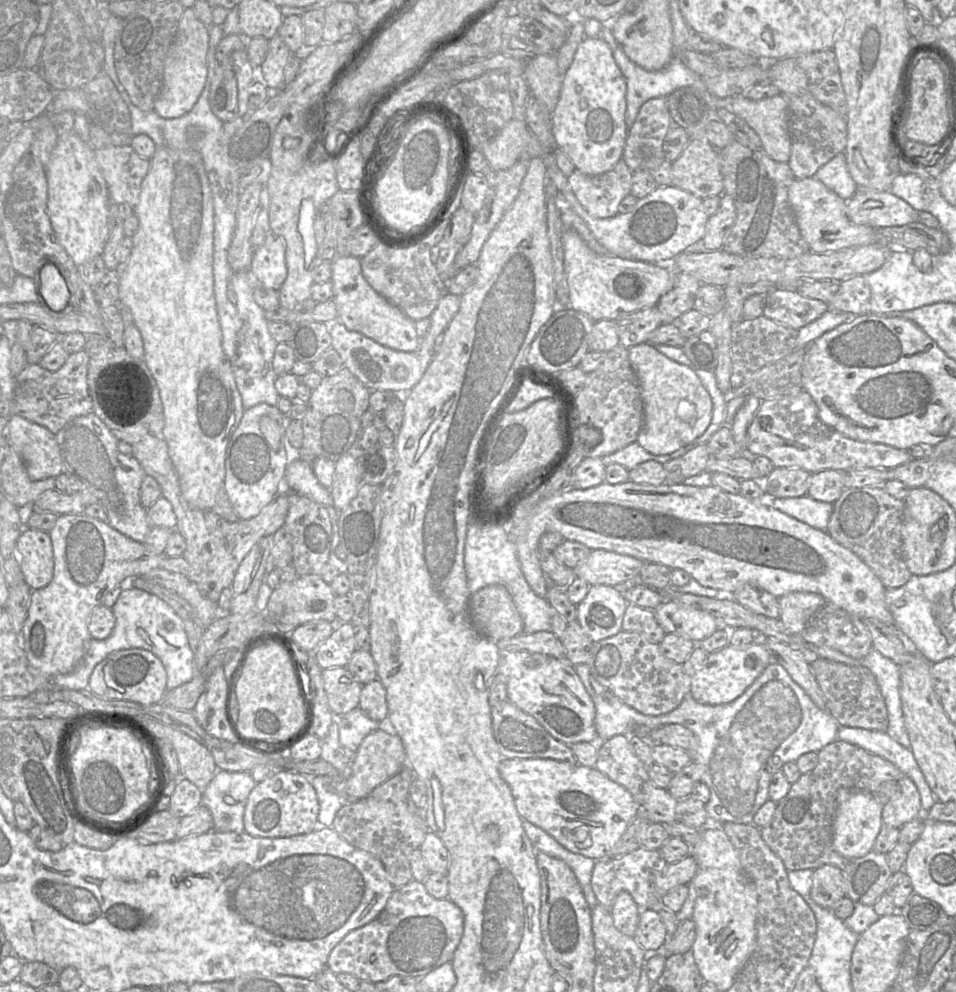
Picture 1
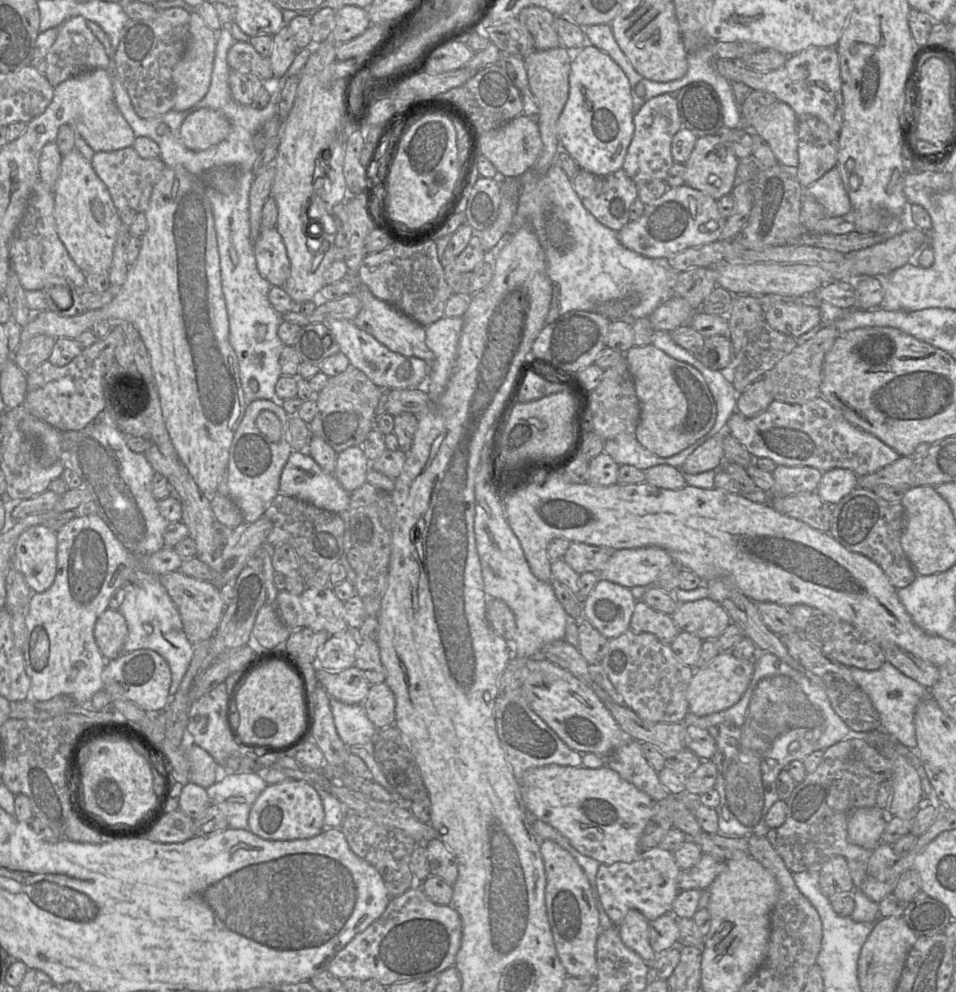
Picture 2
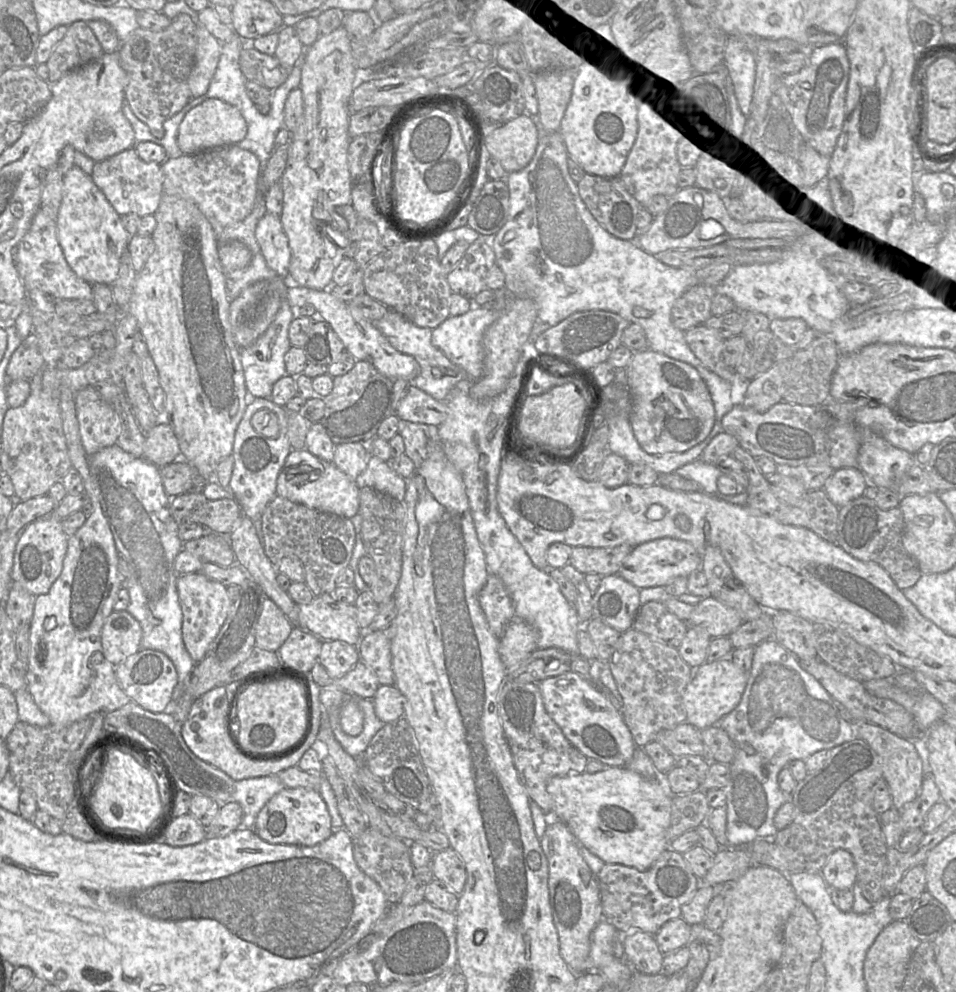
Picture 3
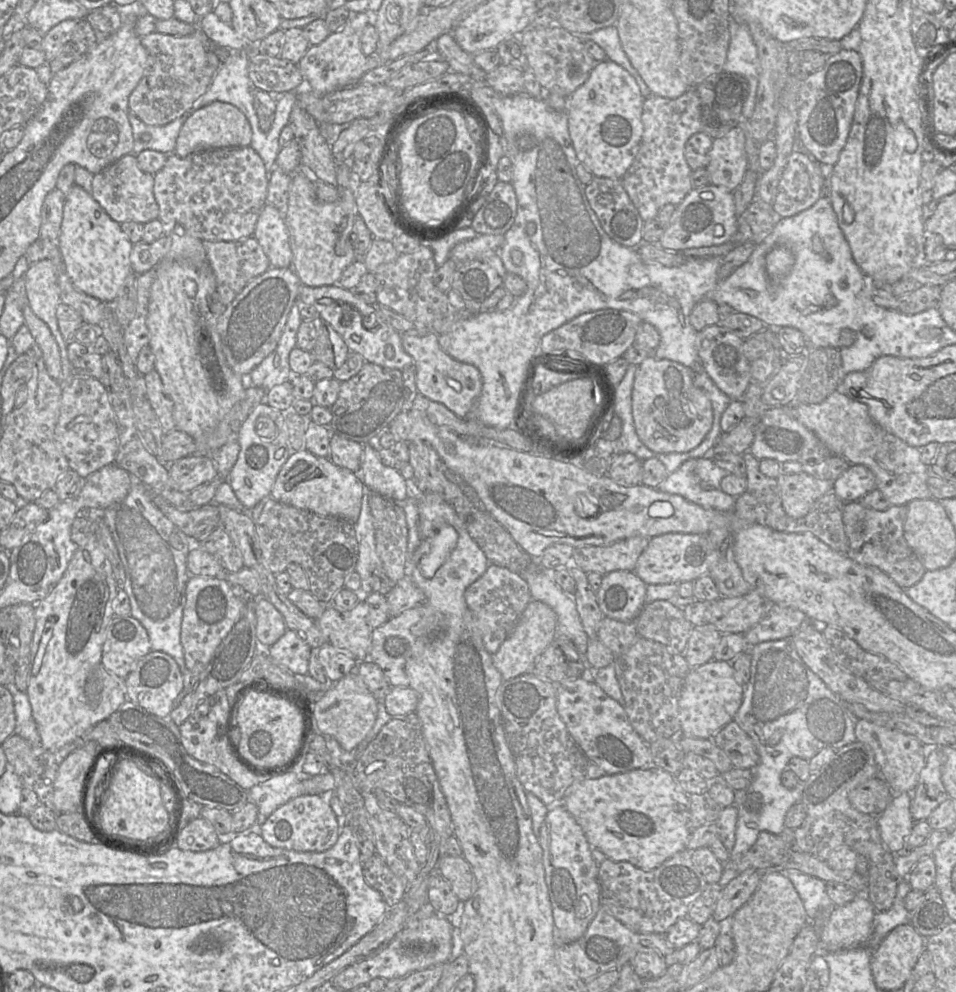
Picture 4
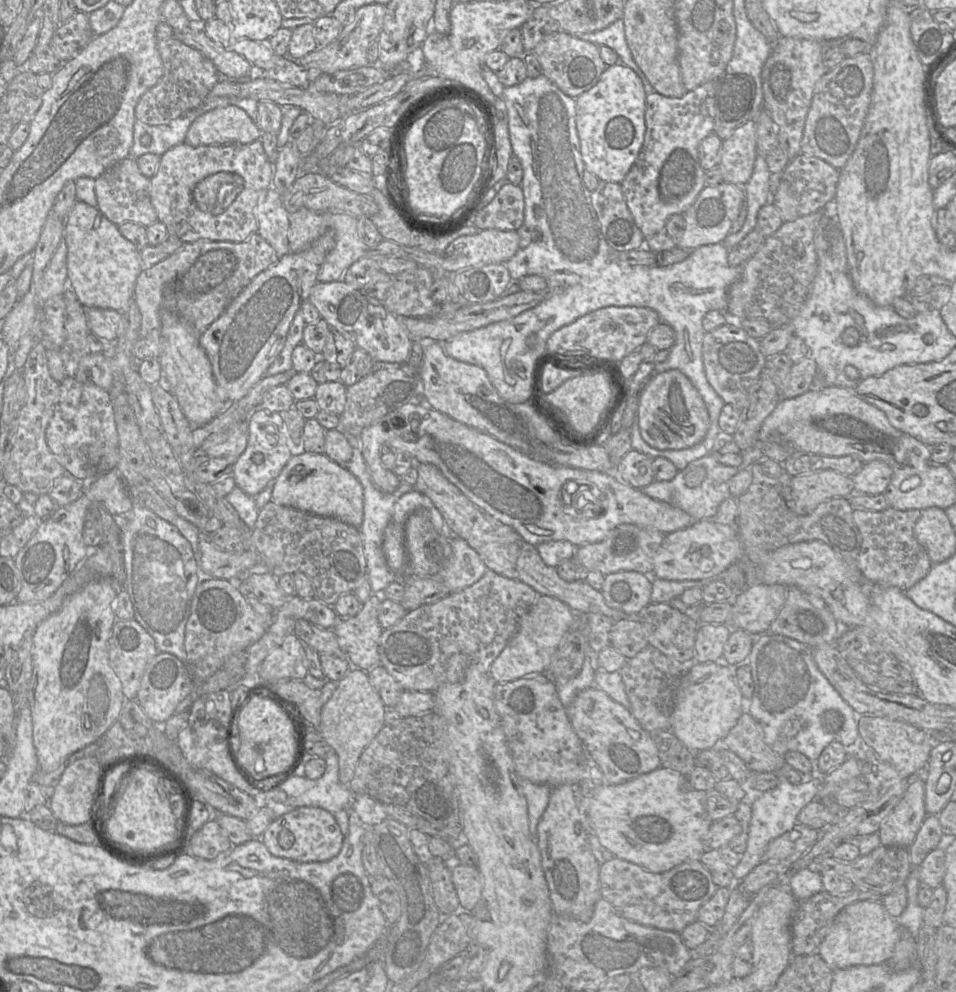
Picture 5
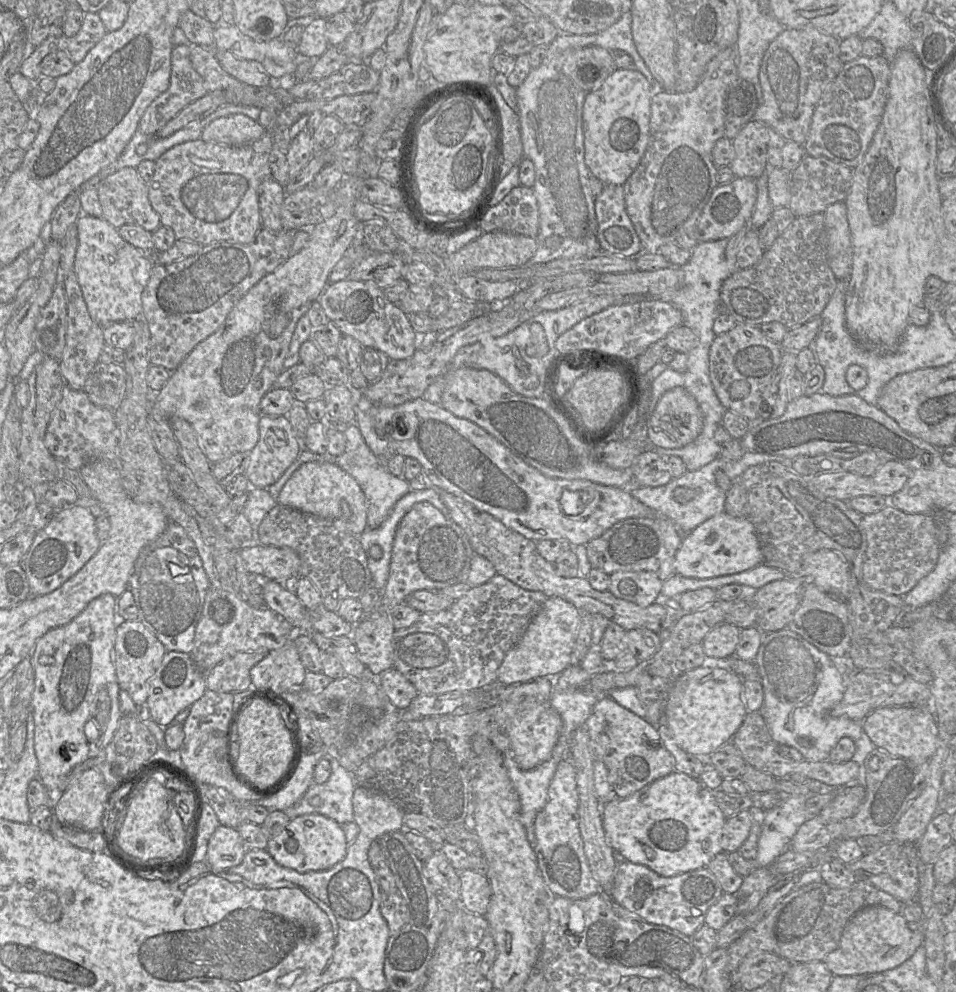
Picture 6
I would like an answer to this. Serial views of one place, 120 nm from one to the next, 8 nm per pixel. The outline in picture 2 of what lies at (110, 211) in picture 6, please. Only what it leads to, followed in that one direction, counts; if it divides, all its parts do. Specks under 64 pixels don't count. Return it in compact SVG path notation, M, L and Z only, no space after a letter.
M132 146L115 151L95 152L91 164L97 176L107 187L111 199L119 211L124 208L132 208L143 213L147 210L153 188L166 167L160 158L144 159L140 157Z

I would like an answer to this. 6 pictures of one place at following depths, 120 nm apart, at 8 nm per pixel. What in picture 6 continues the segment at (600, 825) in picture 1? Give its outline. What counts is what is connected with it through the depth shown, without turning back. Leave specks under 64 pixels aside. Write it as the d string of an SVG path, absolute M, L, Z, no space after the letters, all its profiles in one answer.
M673 771L626 798L613 797L602 804L602 819L607 843L627 861L642 864L664 877L676 876L707 867L714 856L722 852L722 829L726 821L717 805L713 791L699 779Z

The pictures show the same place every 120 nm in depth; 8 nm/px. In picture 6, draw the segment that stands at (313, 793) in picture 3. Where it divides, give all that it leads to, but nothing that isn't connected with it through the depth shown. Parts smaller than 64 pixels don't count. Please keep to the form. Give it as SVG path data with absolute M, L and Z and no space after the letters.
M305 814L291 819L279 835L269 839L266 850L280 866L306 873L332 868L345 858L348 846L339 823L320 814Z

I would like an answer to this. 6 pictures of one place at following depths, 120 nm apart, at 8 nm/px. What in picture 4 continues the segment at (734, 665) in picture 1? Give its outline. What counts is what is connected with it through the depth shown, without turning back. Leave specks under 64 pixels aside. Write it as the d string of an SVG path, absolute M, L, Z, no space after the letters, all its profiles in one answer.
M711 660L701 666L691 667L678 702L678 718L681 734L692 738L707 739L730 723L740 708L745 686L735 677L731 662Z

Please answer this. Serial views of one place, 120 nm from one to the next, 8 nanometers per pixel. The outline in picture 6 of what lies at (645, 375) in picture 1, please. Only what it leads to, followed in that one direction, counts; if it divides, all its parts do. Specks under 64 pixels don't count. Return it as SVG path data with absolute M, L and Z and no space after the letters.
M675 387L661 396L648 418L648 442L666 449L681 448L693 442L702 428L703 413L696 399L684 388Z

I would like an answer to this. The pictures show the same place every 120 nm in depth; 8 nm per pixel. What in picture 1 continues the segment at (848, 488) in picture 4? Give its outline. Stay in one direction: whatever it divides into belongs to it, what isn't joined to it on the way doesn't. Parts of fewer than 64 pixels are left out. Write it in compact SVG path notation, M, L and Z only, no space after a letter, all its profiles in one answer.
M822 470L811 475L807 495L817 501L835 503L841 496L844 474L838 470Z

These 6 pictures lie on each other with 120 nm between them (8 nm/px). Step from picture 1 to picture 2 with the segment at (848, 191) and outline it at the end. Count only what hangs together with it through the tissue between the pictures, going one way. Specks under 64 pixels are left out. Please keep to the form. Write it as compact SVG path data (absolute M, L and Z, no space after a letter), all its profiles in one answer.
M836 166L805 188L804 194L815 198L823 206L826 217L843 216L852 209Z

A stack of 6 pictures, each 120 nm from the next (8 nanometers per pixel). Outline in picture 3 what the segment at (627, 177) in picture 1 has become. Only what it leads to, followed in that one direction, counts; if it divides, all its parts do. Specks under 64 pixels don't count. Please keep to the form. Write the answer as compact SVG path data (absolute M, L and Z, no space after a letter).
M585 174L577 183L579 195L592 216L614 237L633 240L637 235L637 214L642 205L626 190L619 177Z

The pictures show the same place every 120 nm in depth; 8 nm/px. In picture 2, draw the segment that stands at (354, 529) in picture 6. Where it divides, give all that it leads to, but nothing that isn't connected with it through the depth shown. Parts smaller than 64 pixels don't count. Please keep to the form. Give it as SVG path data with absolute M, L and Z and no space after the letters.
M292 451L282 470L279 492L334 513L346 511L350 502L350 493L344 490L333 474L325 472L309 454L298 451Z

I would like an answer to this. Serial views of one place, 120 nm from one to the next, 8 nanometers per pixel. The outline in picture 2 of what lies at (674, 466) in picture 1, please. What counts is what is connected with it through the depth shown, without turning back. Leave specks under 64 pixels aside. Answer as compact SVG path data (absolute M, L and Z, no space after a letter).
M718 433L689 455L680 470L684 474L698 474L719 470L723 463L723 433Z

